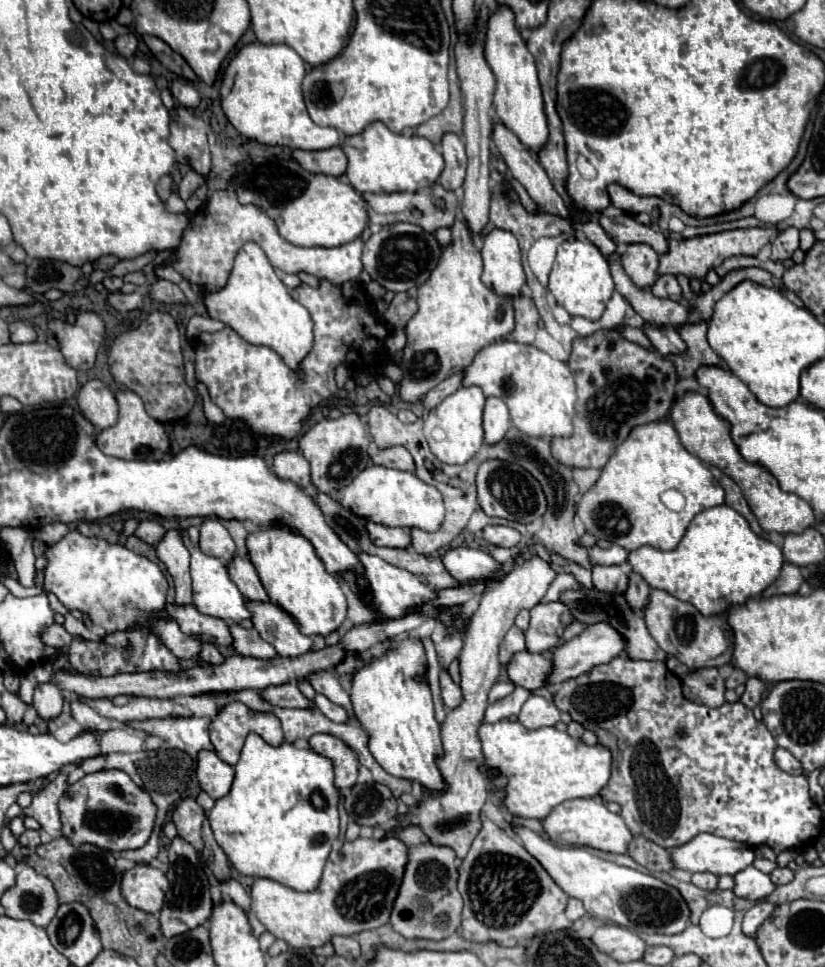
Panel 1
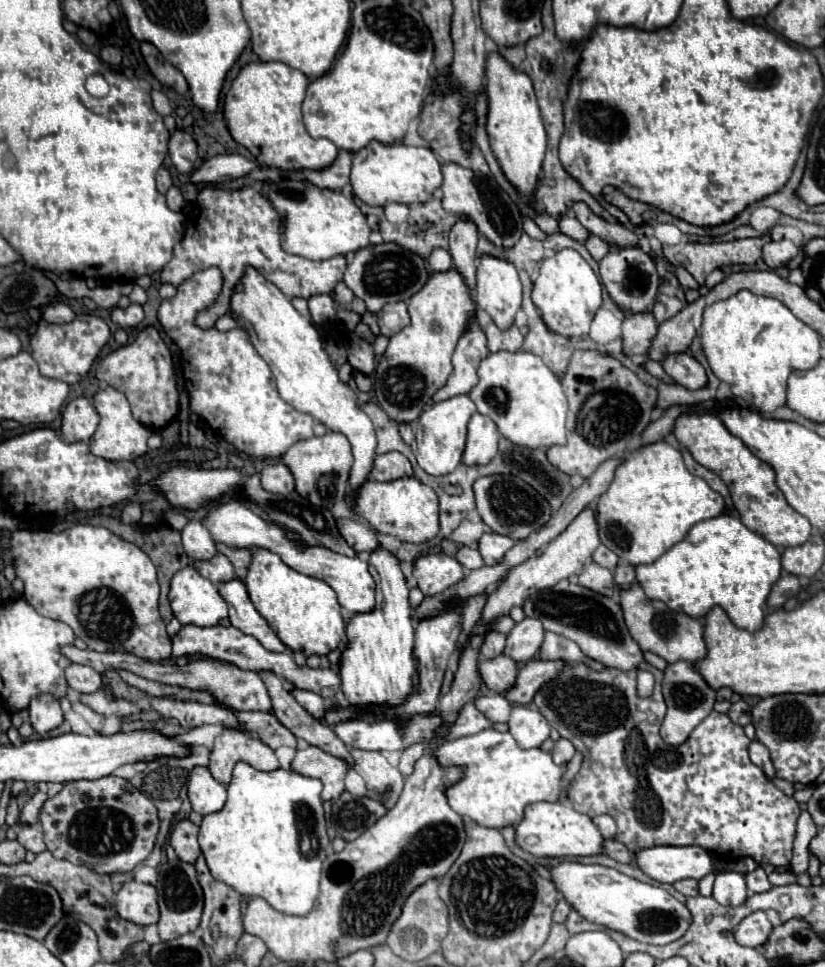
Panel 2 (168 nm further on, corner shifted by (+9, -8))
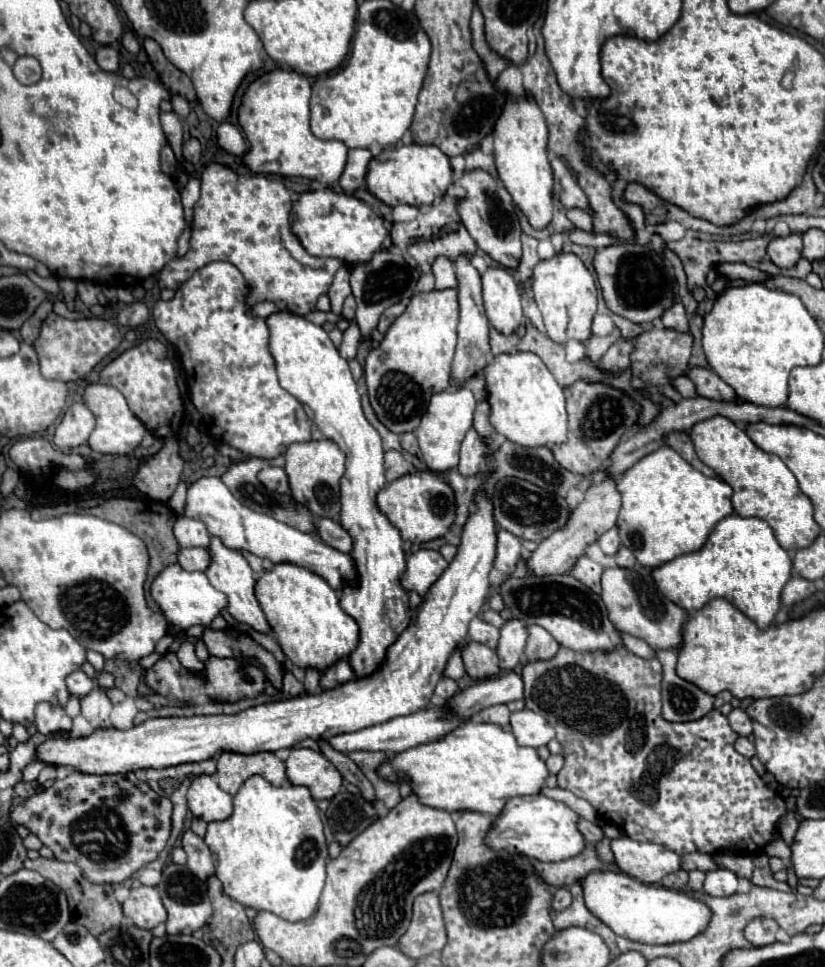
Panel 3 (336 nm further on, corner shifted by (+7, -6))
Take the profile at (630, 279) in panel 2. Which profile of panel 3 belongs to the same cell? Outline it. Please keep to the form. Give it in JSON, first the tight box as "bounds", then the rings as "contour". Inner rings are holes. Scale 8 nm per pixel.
{"bounds":[595,244,673,324],"contour":[[[613,244],[597,250],[595,270],[603,298],[613,314],[641,324],[659,318],[667,306],[673,306],[673,286],[663,264],[663,256],[655,250],[639,244]]]}

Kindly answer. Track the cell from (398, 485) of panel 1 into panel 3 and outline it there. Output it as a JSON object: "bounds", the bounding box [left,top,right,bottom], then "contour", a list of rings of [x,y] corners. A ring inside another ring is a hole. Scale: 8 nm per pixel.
{"bounds":[377,472,455,544],"contour":[[[411,472],[377,494],[377,508],[389,518],[389,522],[401,532],[401,538],[413,544],[423,544],[441,538],[455,520],[455,496],[449,484],[431,472]]]}

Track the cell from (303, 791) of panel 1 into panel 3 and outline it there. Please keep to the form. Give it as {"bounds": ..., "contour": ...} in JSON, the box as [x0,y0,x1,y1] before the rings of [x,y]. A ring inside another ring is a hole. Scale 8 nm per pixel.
{"bounds":[205,776,329,922],"contour":[[[263,776],[247,778],[233,798],[233,814],[223,822],[209,822],[205,844],[211,850],[215,876],[221,880],[225,894],[243,902],[243,906],[273,912],[289,922],[307,920],[317,910],[329,854],[319,808],[307,786],[273,786]]]}

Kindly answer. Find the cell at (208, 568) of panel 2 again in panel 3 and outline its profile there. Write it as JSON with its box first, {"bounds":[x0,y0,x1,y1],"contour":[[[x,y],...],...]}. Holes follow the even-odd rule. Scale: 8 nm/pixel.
{"bounds":[179,548,211,572],"contour":[[[183,548],[179,550],[179,564],[189,572],[205,572],[211,564],[211,552],[207,548]]]}

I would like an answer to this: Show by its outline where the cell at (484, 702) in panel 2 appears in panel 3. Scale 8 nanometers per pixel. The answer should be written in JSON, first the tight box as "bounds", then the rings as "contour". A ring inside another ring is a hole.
{"bounds":[477,704,511,726],"contour":[[[495,704],[495,706],[483,708],[483,710],[477,714],[477,718],[479,718],[481,722],[491,722],[491,724],[499,724],[499,726],[509,724],[509,716],[511,716],[511,712],[509,712],[509,708],[507,708],[505,704]]]}

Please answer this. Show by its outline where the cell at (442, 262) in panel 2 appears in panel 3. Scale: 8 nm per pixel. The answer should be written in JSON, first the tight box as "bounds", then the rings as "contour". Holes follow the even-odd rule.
{"bounds":[433,256,457,288],"contour":[[[439,256],[433,262],[433,274],[435,274],[435,288],[457,288],[457,278],[455,278],[455,266],[449,258]]]}

